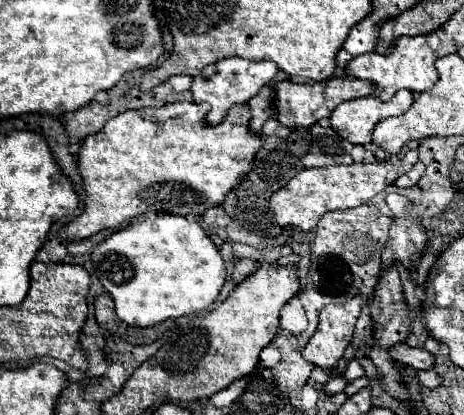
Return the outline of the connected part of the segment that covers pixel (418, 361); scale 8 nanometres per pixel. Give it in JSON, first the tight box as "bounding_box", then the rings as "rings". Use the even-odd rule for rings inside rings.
{"bounding_box":[390,344,434,370],"rings":[[[398,344],[396,348],[390,350],[390,354],[394,360],[414,366],[418,370],[428,370],[434,366],[434,356],[430,352],[426,352],[424,348],[410,348],[408,344]]]}

